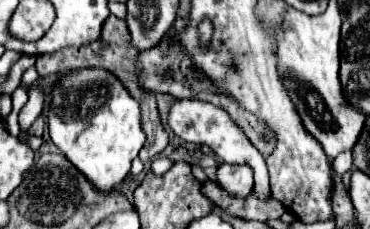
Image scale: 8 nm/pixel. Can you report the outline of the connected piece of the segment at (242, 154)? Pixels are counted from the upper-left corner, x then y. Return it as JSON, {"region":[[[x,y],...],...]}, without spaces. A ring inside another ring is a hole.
{"region":[[[174,100],[170,104],[168,112],[168,124],[172,132],[182,138],[184,142],[194,142],[194,144],[208,144],[214,154],[228,162],[228,164],[248,164],[254,170],[254,192],[262,198],[270,196],[270,184],[268,184],[268,172],[266,172],[266,162],[262,154],[252,146],[252,142],[246,138],[246,134],[238,128],[234,120],[230,120],[228,112],[210,104],[210,102],[198,102],[198,100]]]}

